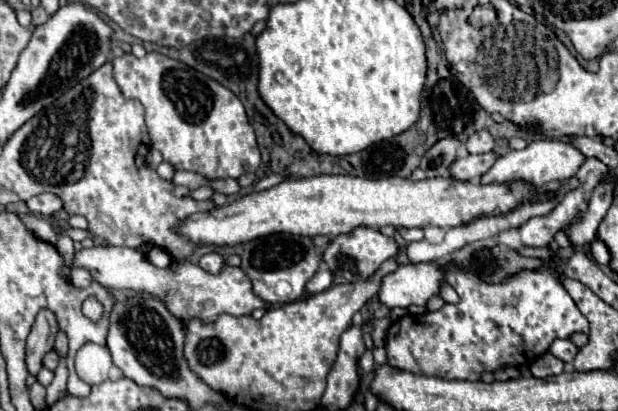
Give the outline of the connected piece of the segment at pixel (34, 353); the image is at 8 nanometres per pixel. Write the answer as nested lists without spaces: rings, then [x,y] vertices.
[[[40,310],[32,326],[32,338],[28,338],[28,372],[38,374],[42,368],[42,356],[54,348],[58,334],[58,320],[52,310]]]

